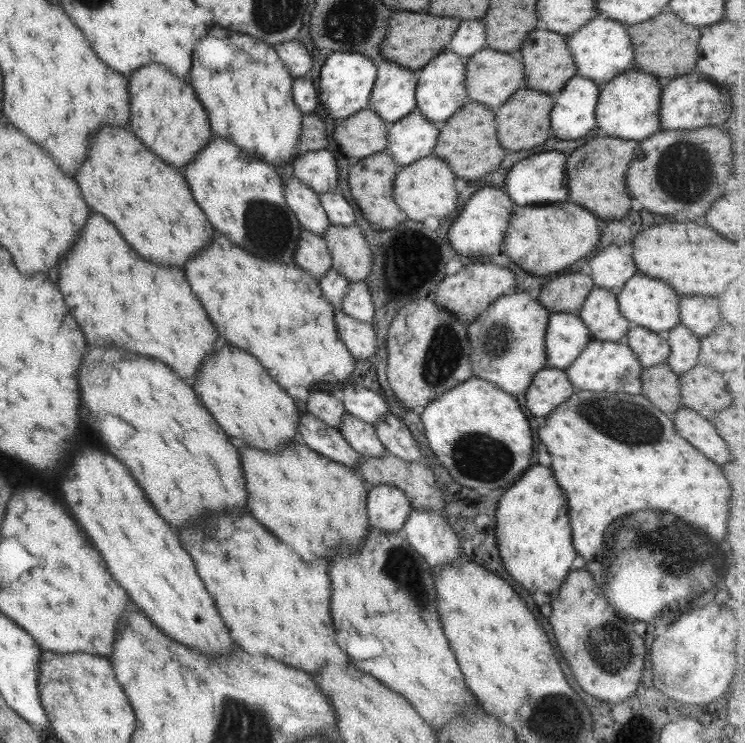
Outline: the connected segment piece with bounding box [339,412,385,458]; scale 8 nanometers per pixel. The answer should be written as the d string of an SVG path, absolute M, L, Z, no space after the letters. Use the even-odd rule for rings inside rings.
M347 412L341 416L339 432L347 444L360 455L379 458L385 452L383 443L377 438L373 426Z

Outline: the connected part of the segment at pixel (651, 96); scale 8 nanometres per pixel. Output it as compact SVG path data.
M639 70L625 72L600 86L594 108L595 124L609 137L641 141L659 130L659 94L661 88L653 75Z

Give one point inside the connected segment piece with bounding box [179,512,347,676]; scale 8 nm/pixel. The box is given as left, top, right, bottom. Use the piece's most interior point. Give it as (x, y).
(273, 604)

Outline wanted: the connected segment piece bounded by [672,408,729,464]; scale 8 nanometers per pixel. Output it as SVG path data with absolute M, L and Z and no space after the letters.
M689 408L677 409L672 418L677 434L683 440L687 440L693 448L703 452L711 462L715 464L729 462L727 444L717 436L715 428L707 420L703 420L699 414L695 414Z

